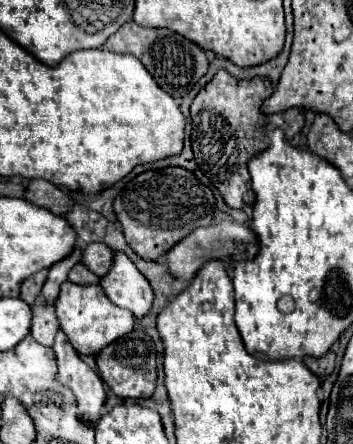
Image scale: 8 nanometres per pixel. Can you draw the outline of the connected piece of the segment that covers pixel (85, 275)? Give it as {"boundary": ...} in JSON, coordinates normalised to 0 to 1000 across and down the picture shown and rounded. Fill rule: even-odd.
{"boundary":[[[227,590],[198,608],[193,631],[198,631],[198,635],[215,635],[215,640],[278,640],[278,635],[283,635],[283,626],[278,626],[272,617],[261,617],[261,613],[255,613],[238,595],[227,595]]]}

